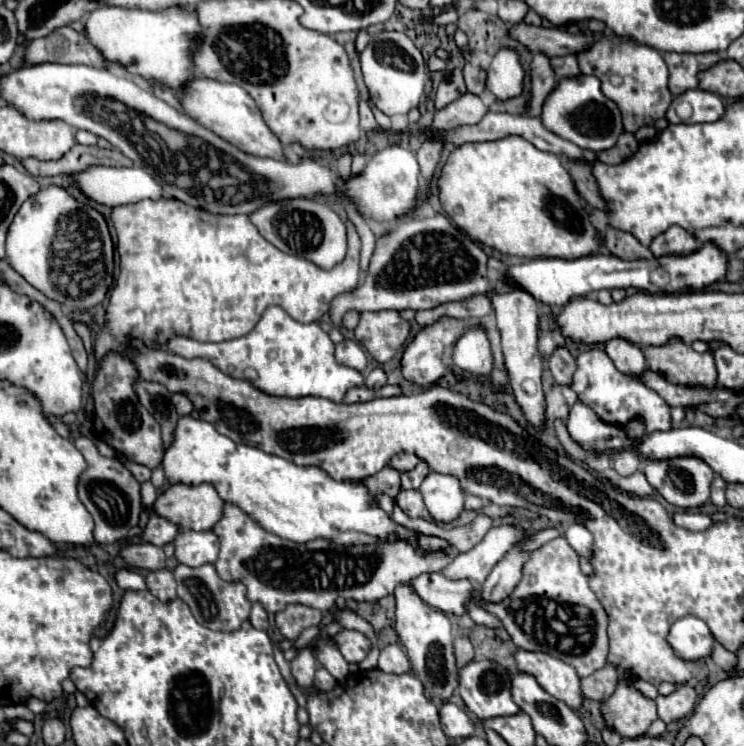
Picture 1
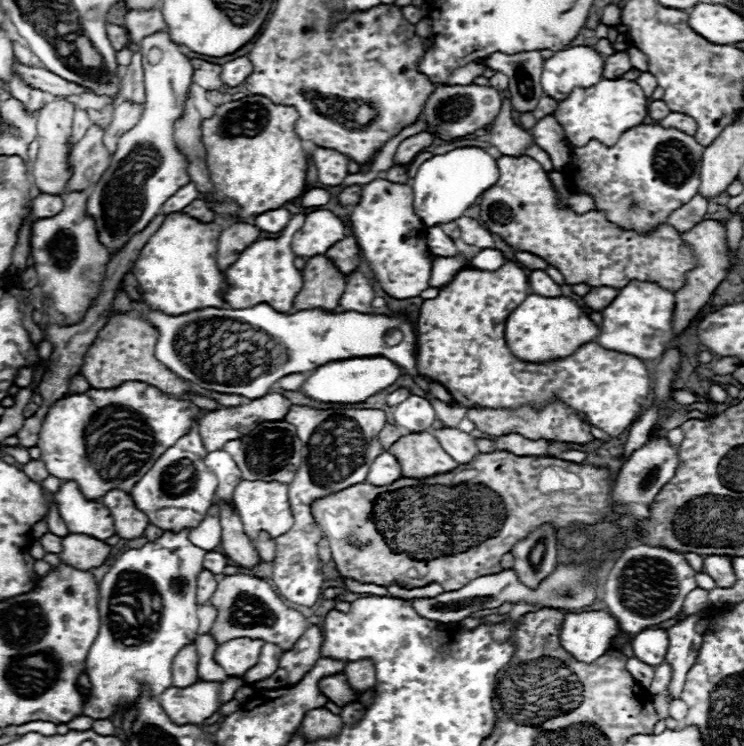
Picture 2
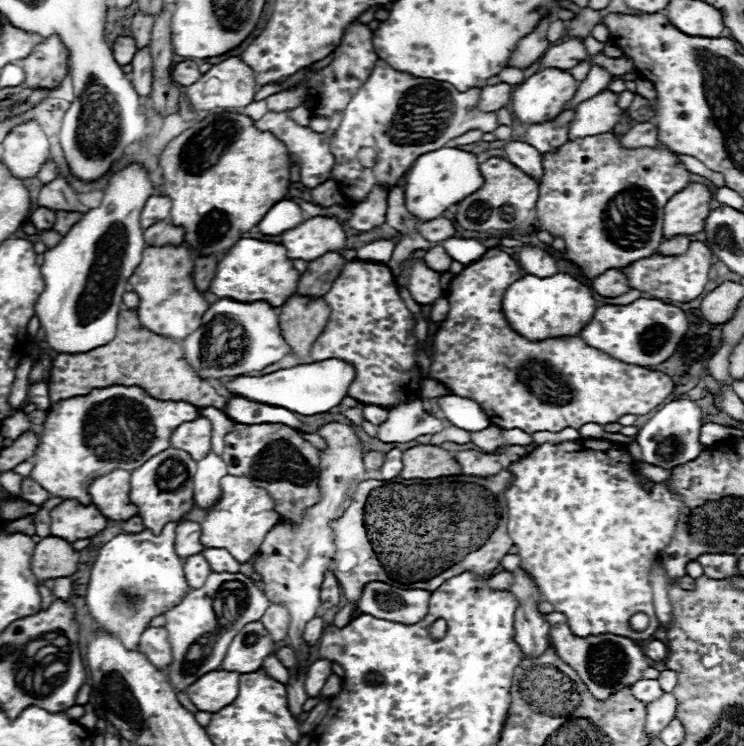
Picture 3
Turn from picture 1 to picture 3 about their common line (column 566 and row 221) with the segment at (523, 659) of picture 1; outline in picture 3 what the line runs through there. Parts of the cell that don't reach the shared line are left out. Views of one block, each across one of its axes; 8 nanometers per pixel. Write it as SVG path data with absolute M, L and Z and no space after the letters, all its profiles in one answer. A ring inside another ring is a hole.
M690 182L682 192L674 194L664 208L664 238L676 234L692 236L704 230L704 220L710 214L712 190L702 182Z

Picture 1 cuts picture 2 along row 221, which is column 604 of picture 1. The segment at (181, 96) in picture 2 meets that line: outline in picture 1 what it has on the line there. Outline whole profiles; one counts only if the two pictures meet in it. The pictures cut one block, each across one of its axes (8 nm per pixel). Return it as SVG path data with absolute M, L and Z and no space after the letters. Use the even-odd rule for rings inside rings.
M586 74L578 76L578 80L560 80L556 90L546 98L540 118L550 132L592 152L614 148L616 140L624 134L618 106L602 94L600 80Z

